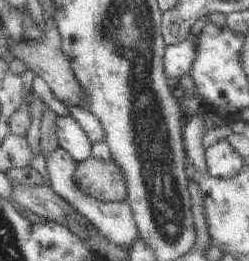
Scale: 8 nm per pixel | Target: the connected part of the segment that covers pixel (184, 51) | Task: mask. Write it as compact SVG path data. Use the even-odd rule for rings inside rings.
M189 32L180 43L167 46L162 63L164 73L171 82L174 83L178 78L191 72L194 55L196 55L196 36L192 32Z

